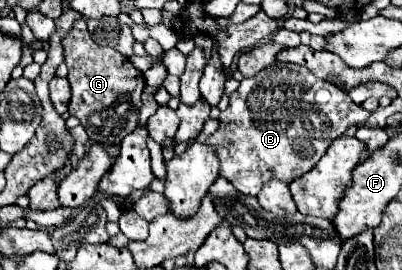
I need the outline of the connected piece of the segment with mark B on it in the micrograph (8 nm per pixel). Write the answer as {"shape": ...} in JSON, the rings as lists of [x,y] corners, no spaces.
{"shape":[[[273,62],[257,76],[241,80],[239,88],[229,96],[229,106],[219,116],[219,130],[207,138],[205,144],[211,144],[219,156],[219,174],[229,180],[237,192],[257,196],[263,184],[271,178],[291,184],[295,178],[307,174],[321,160],[335,138],[343,136],[349,126],[363,124],[370,115],[371,112],[355,104],[347,92],[331,82],[315,78],[307,68]]]}

